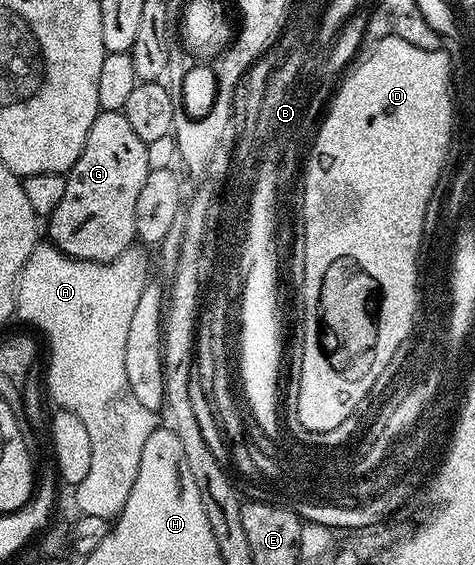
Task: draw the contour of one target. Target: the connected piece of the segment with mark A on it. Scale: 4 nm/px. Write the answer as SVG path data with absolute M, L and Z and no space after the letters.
M40 241L30 253L24 268L20 270L20 281L16 285L16 315L24 318L28 323L33 323L38 330L44 331L49 345L52 346L52 360L48 363L48 391L52 394L53 401L57 403L55 406L65 411L73 411L78 417L78 421L82 421L82 425L86 425L86 434L90 437L90 473L74 487L77 512L80 515L102 517L109 521L115 520L126 505L126 497L130 497L130 489L134 489L134 481L138 477L138 465L142 461L142 445L146 445L150 433L155 431L158 426L157 412L146 409L146 405L140 404L138 397L134 397L134 393L130 393L130 381L126 381L126 333L130 330L130 320L138 305L138 297L142 297L142 289L150 282L148 255L143 250L147 251L143 246L133 245L127 247L114 261L95 263L94 261L71 259L69 255L64 255L57 247L52 246L51 242Z

